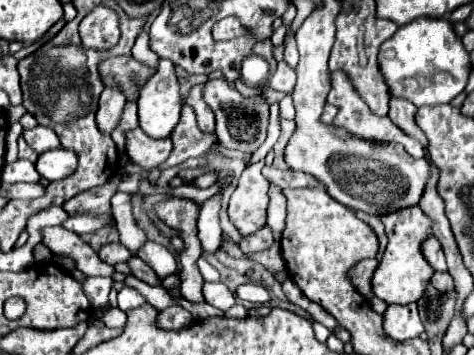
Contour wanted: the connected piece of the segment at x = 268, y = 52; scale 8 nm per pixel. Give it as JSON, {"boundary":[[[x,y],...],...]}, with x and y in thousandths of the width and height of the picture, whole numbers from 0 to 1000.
{"boundary":[[[551,118],[551,124],[542,124],[538,141],[534,141],[534,152],[559,163],[559,169],[568,175],[568,186],[572,186],[572,208],[580,203],[584,175],[580,175],[580,163],[576,163],[576,130],[572,130],[572,118]]]}

